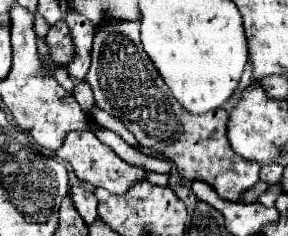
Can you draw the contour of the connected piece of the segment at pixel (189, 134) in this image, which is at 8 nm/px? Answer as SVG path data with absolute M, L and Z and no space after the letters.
M104 16L104 24L96 28L92 46L92 66L86 82L94 92L94 100L106 112L112 112L142 146L166 154L186 180L202 180L210 184L218 196L226 200L240 200L240 194L252 188L260 178L260 164L236 156L226 138L228 112L216 108L204 116L192 116L172 96L156 72L152 60L140 42L140 24L130 20L116 20Z

